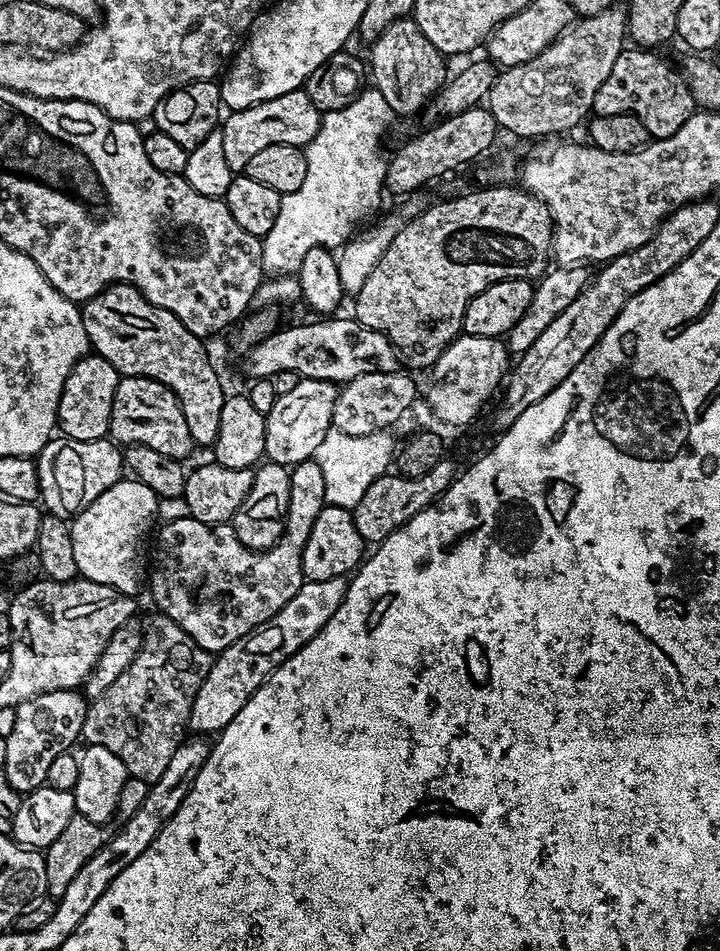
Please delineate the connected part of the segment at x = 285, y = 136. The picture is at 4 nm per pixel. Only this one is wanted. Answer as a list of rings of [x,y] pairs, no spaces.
[[[303,90],[264,100],[246,110],[229,111],[223,117],[219,131],[222,134],[222,147],[230,170],[233,174],[243,173],[246,162],[250,162],[250,158],[254,158],[254,154],[259,154],[265,146],[285,144],[304,148],[318,134],[321,115]]]

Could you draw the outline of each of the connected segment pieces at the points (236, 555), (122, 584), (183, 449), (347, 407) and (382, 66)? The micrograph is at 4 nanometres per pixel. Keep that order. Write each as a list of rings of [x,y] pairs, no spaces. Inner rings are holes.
[[[304,460],[295,465],[290,472],[290,502],[284,518],[284,532],[273,548],[265,548],[263,552],[244,548],[231,523],[207,524],[189,515],[177,521],[161,523],[160,533],[159,528],[155,533],[156,557],[152,564],[150,560],[152,577],[146,580],[147,587],[148,584],[152,587],[153,602],[160,607],[157,609],[180,626],[195,644],[202,646],[202,650],[213,654],[226,650],[238,642],[238,638],[274,618],[274,614],[278,614],[278,610],[282,610],[282,606],[298,594],[306,579],[302,570],[302,550],[306,550],[306,538],[310,538],[310,530],[314,530],[314,521],[326,507],[325,498],[325,479],[315,460]]]
[[[122,478],[110,486],[110,490],[102,490],[102,494],[71,521],[74,562],[78,562],[79,575],[90,582],[110,586],[125,596],[135,597],[140,584],[142,588],[140,571],[146,568],[145,561],[144,564],[140,561],[140,551],[148,531],[150,536],[157,523],[157,501],[154,490],[135,478]]]
[[[145,376],[120,377],[118,390],[114,390],[108,430],[117,445],[141,444],[181,462],[187,461],[187,456],[194,451],[190,426],[186,426],[186,414],[182,414],[178,398],[162,382]]]
[[[403,371],[371,372],[348,381],[337,393],[332,411],[333,429],[350,436],[364,437],[391,429],[412,406],[416,398],[416,384]]]
[[[405,18],[394,22],[381,34],[378,39],[371,41],[372,48],[372,64],[370,60],[370,80],[378,91],[382,92],[386,101],[393,108],[395,115],[412,116],[424,103],[431,101],[436,93],[440,91],[440,87],[446,79],[446,71],[444,72],[444,63],[446,57],[443,52],[436,49],[423,34],[416,29],[416,21],[411,18]]]

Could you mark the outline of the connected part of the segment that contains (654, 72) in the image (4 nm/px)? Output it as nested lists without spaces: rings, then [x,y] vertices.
[[[639,46],[625,47],[614,62],[614,70],[602,82],[602,90],[594,94],[592,112],[597,116],[606,114],[630,114],[636,116],[646,126],[649,137],[663,138],[674,134],[682,127],[698,105],[683,71],[671,68],[655,51]]]

